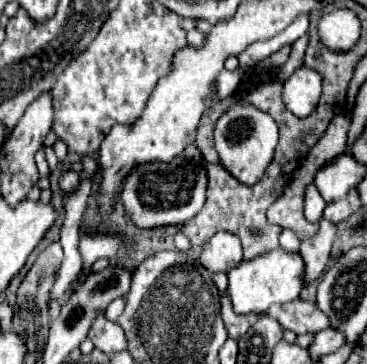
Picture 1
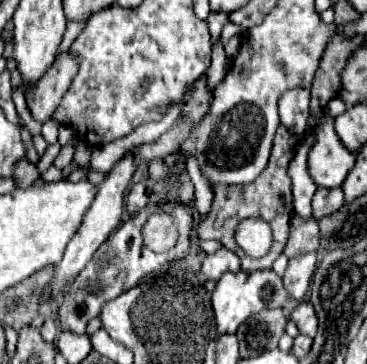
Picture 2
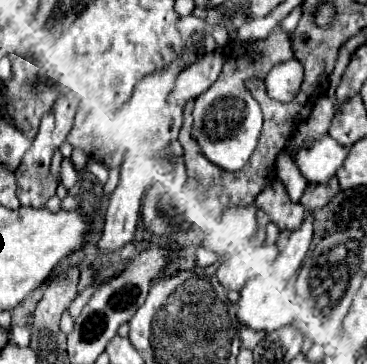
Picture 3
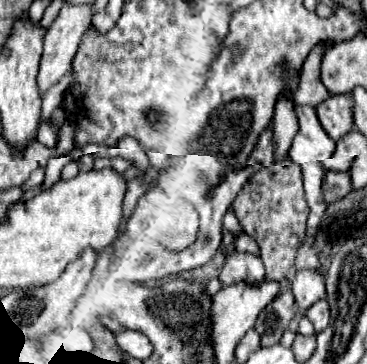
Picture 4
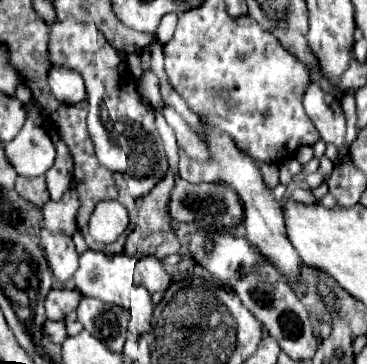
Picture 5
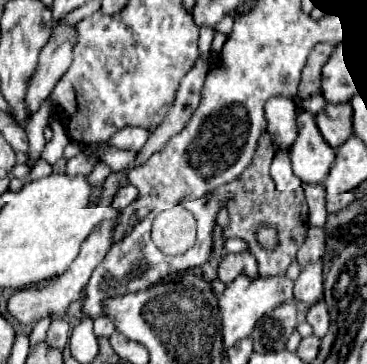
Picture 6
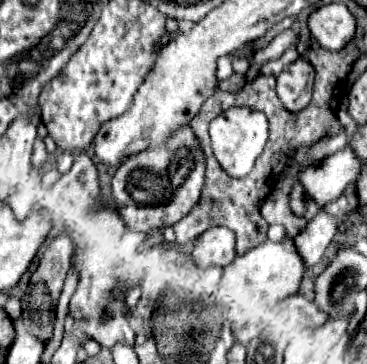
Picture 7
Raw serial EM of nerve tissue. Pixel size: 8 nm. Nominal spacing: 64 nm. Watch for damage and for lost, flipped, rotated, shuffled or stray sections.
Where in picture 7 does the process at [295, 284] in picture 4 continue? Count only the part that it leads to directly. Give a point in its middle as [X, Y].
[321, 231]

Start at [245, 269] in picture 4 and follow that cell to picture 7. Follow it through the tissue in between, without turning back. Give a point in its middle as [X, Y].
[217, 246]

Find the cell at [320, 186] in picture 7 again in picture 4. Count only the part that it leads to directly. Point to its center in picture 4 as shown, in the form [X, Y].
[313, 150]

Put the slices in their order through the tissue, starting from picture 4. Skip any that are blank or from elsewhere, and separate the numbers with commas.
4, 6, 2, 5, 3, 1, 7

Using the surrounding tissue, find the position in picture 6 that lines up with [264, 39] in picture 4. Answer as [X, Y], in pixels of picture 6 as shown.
[259, 44]

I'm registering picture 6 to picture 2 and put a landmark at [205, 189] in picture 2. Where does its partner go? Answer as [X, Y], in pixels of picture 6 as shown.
[191, 190]

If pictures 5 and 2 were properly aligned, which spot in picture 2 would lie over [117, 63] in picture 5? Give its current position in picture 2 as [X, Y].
[252, 48]

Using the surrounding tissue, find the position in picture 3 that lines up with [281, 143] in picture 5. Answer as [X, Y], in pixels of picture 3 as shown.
[106, 139]

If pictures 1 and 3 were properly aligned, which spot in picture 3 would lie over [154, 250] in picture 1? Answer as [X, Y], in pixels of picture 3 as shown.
[170, 264]

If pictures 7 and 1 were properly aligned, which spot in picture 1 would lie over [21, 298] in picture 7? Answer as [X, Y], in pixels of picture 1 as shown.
[13, 294]

